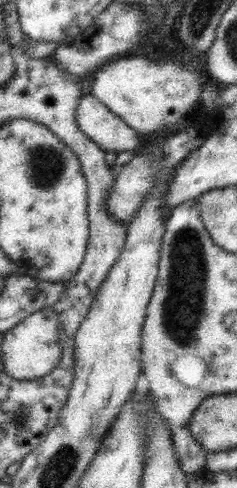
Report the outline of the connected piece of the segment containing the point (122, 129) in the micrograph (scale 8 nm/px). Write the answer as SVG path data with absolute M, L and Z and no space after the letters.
M92 94L81 97L75 116L80 131L105 152L115 152L118 154L121 151L132 151L140 143L140 133L126 125L120 117L113 111L110 111L103 103L100 103Z

